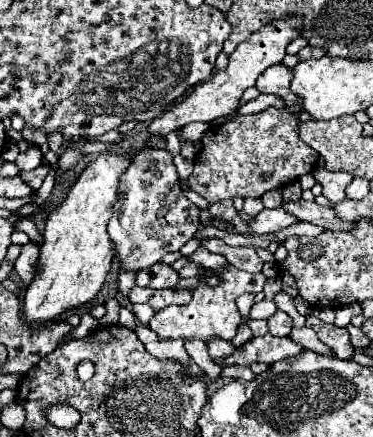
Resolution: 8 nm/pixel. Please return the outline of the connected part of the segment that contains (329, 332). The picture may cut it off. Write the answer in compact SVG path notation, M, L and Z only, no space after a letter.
M307 316L307 326L313 328L319 336L319 340L323 344L327 344L337 358L343 358L343 360L351 360L353 354L355 354L355 348L351 346L351 338L349 338L349 332L345 328L337 328L333 324L325 324L323 320L315 318L315 316Z

